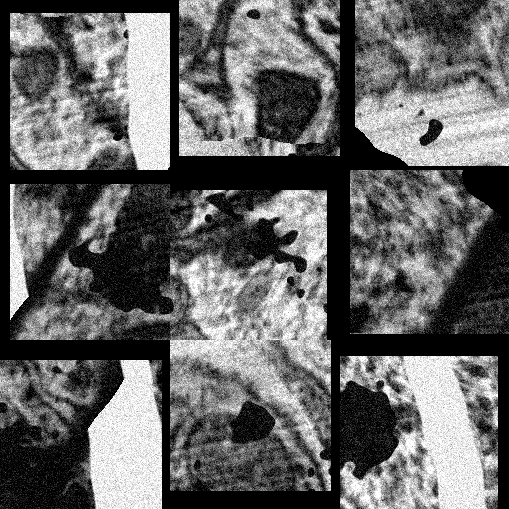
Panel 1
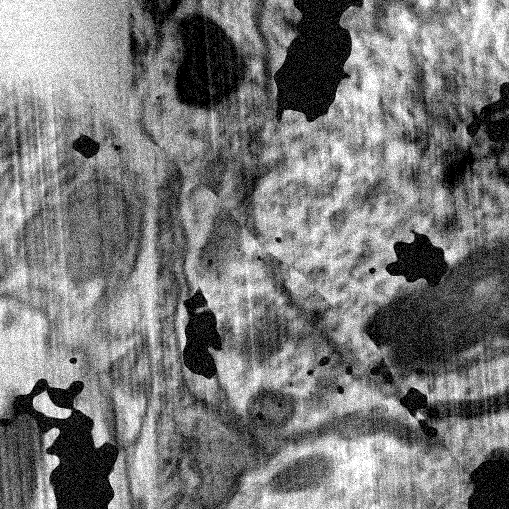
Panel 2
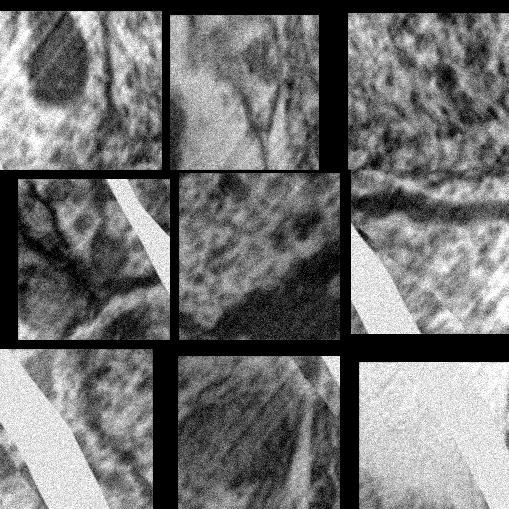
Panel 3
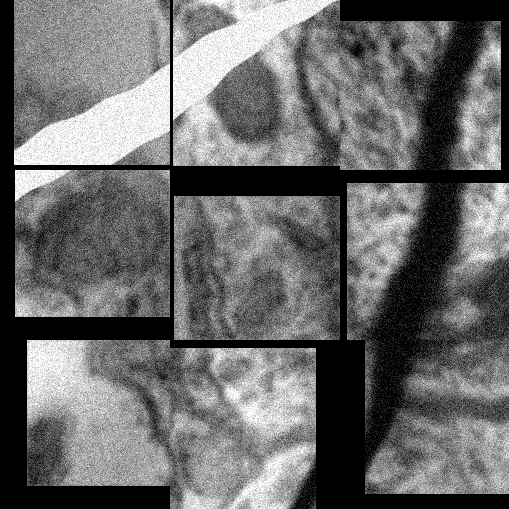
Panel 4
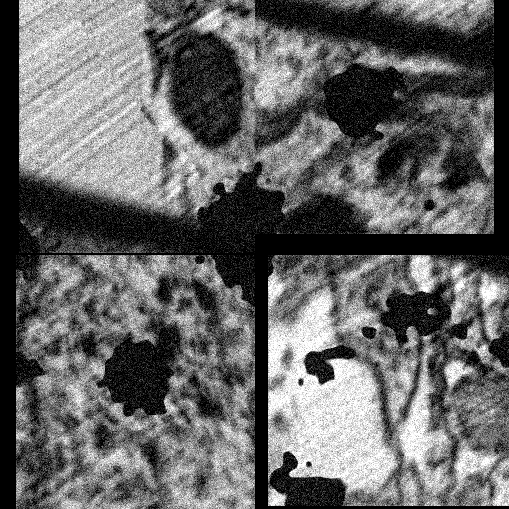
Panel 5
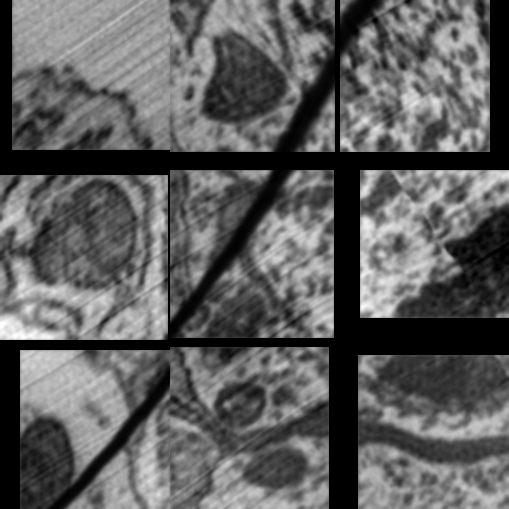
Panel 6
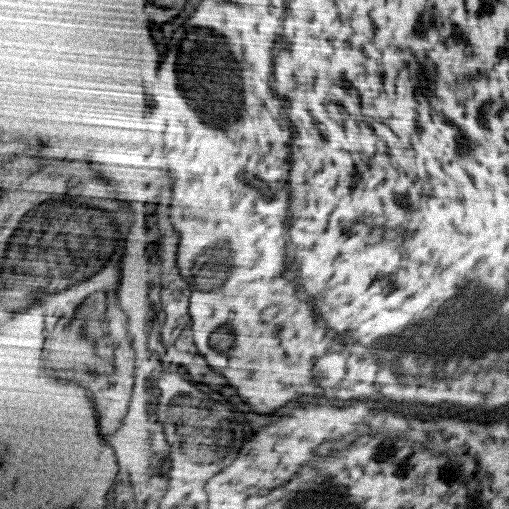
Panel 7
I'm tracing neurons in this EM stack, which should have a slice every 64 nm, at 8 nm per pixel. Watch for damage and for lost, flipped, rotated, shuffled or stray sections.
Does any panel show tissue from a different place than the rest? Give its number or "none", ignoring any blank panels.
none

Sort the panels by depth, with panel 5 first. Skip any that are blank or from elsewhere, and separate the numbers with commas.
5, 7, 4, 3, 2, 6, 1

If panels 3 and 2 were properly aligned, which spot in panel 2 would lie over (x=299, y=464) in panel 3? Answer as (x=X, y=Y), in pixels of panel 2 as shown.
(x=145, y=263)

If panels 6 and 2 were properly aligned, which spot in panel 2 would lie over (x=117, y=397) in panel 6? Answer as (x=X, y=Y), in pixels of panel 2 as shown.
(x=87, y=376)

